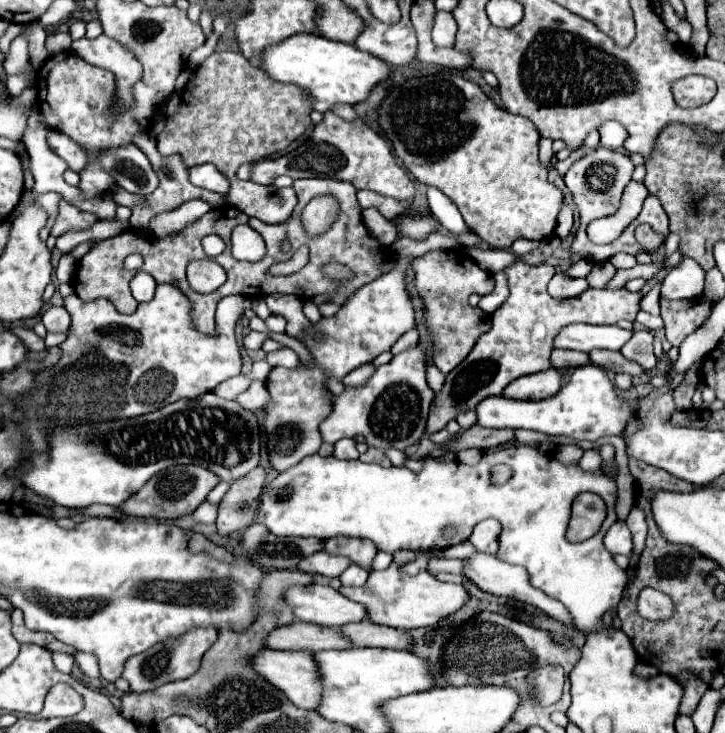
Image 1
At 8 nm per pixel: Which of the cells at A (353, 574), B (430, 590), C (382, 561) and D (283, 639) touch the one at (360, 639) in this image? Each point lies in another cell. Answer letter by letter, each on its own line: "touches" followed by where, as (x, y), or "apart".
A: apart
B: touches (386, 625)
C: apart
D: touches (345, 637)

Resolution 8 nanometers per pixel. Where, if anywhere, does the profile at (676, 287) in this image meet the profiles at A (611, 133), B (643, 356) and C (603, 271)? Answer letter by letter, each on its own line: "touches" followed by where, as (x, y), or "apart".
A: apart
B: apart
C: apart

